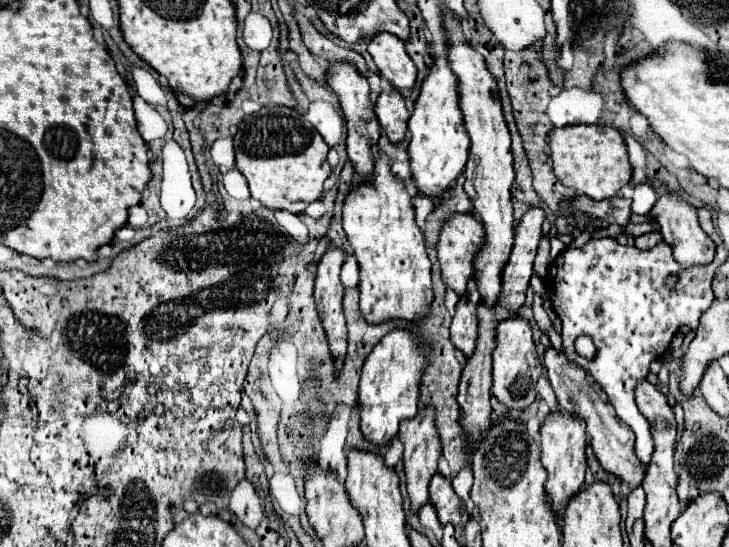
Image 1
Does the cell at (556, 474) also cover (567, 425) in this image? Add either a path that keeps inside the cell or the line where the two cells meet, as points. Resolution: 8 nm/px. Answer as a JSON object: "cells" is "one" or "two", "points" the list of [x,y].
{"cells":"one","points":[[561,451]]}

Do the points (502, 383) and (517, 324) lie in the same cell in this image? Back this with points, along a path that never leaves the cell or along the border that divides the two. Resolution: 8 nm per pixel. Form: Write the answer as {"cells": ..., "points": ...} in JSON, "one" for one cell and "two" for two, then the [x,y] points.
{"cells":"one","points":[[501,380]]}

